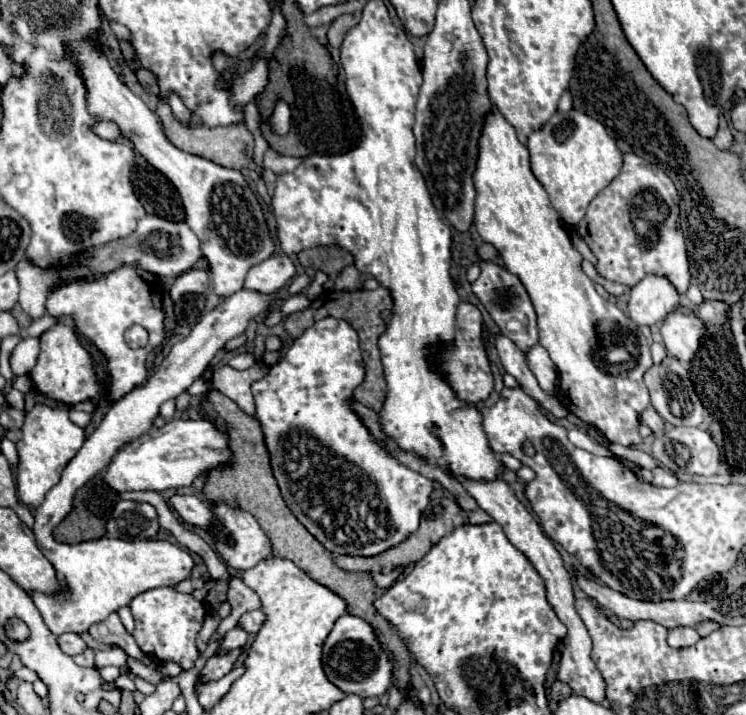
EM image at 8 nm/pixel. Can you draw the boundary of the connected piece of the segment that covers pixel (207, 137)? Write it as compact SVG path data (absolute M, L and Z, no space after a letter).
M161 98L159 100L159 106L157 106L157 112L155 112L163 126L165 126L165 134L167 138L183 152L189 152L189 154L195 154L195 156L201 156L201 158L207 158L223 168L235 168L235 170L243 170L251 164L251 156L253 156L253 134L247 130L245 122L239 122L239 124L231 124L231 126L217 126L217 128L205 128L205 126L197 126L197 128L189 128L189 126L183 126L181 122L175 120L175 116L171 114L171 108L169 106L169 98Z

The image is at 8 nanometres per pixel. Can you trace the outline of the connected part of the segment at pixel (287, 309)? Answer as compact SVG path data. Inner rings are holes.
M295 294L295 296L289 296L287 302L283 304L283 314L293 314L293 312L299 312L299 310L305 310L311 302L307 300L305 294Z

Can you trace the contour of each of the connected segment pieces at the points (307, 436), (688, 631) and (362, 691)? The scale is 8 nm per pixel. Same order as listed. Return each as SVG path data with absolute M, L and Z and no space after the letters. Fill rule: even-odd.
M323 318L319 322L315 322L311 328L307 328L303 332L301 338L297 338L291 348L285 352L285 356L273 364L267 372L267 376L263 376L261 380L257 380L253 384L253 396L255 396L255 406L257 406L257 420L263 426L265 432L265 444L269 448L271 454L271 468L273 474L277 478L277 484L281 488L281 494L287 502L287 506L291 508L291 512L297 516L297 520L309 530L309 534L313 534L317 538L317 542L321 542L321 546L329 552L333 552L335 556L377 556L379 552L385 552L387 548L393 548L395 544L401 544L403 540L407 540L407 536L411 536L413 532L417 532L419 528L419 520L423 510L429 504L429 494L433 492L433 480L425 478L419 472L413 472L409 468L405 468L403 464L399 464L395 458L391 458L369 434L369 430L363 426L361 418L349 408L349 400L353 390L363 382L365 378L365 368L361 364L361 350L359 350L359 340L357 340L357 332L345 322L345 320L337 320L337 318Z
M673 628L669 630L669 646L671 648L687 648L687 646L693 646L701 636L697 634L695 628Z
M343 614L323 644L323 670L327 678L345 694L357 694L359 698L383 696L391 686L391 660L377 642L373 628L351 614Z

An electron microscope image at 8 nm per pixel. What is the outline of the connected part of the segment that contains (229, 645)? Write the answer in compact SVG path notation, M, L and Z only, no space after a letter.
M235 626L231 632L227 632L227 636L223 638L223 644L219 648L221 648L221 652L231 652L231 650L245 646L245 642L247 642L247 632L241 630L239 626Z

